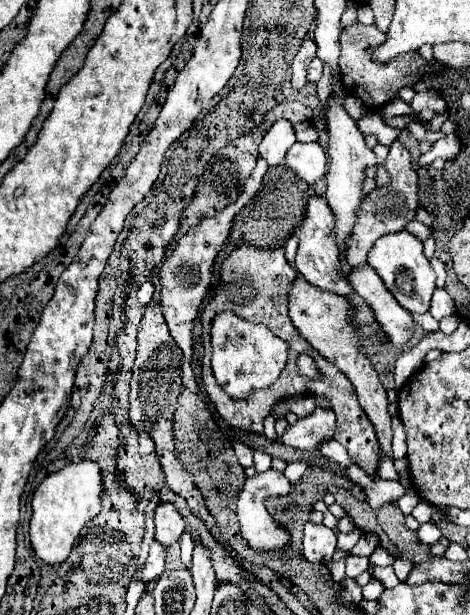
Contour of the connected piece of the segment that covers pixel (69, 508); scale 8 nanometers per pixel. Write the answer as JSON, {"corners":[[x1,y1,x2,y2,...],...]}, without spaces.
{"corners":[[82,460,68,464,56,474,50,474,36,488,32,498,30,520,30,544,34,554,48,566,62,564,88,520,92,520,102,508,102,474,96,462]]}

